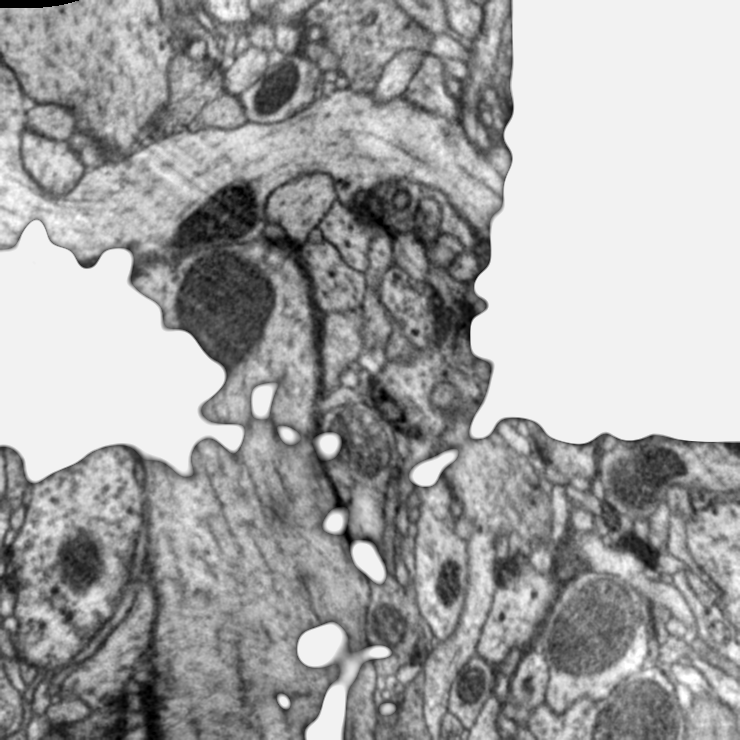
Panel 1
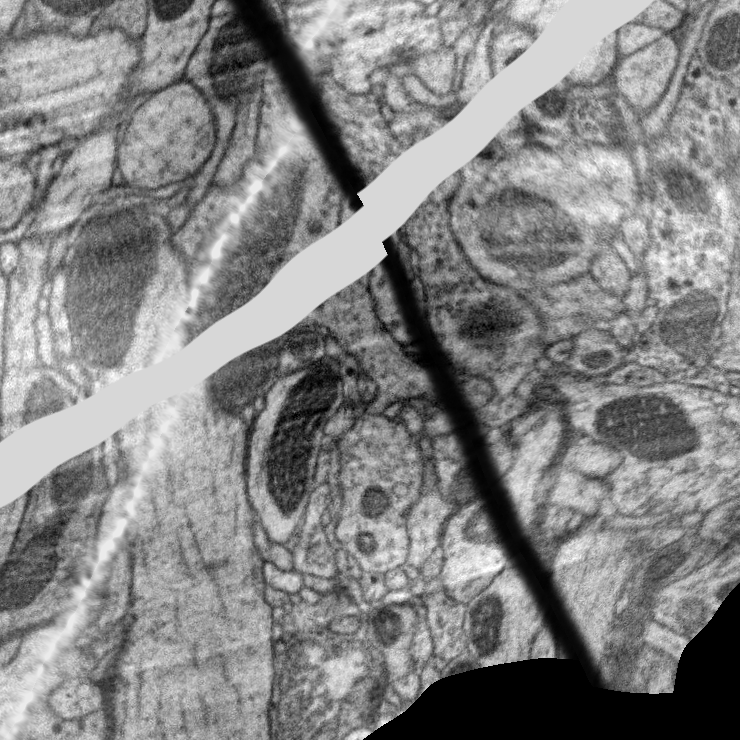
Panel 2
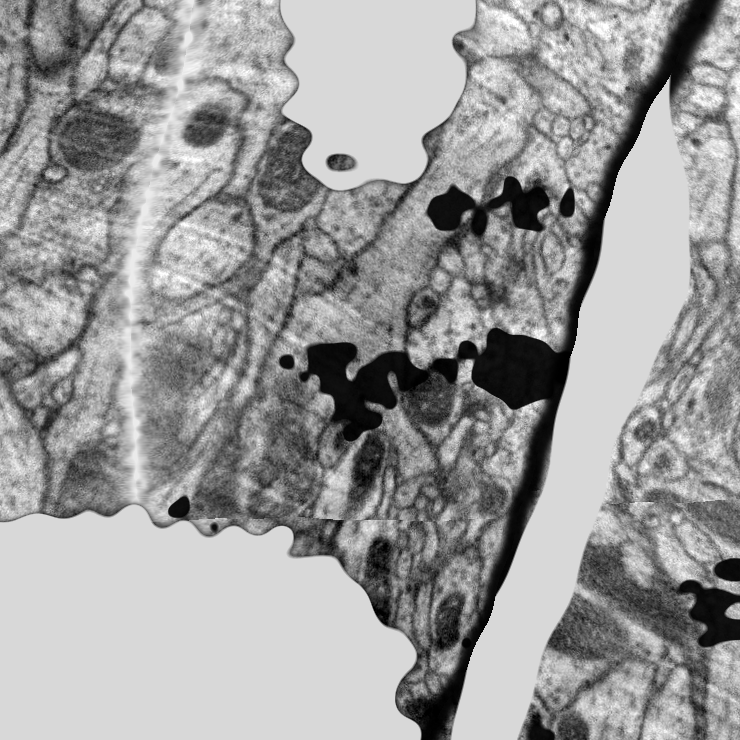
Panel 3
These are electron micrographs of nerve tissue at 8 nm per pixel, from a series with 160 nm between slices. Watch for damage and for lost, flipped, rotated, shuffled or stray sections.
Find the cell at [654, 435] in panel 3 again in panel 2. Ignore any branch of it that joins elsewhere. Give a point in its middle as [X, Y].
[597, 359]

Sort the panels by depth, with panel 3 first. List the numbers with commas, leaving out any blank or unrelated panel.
3, 2, 1

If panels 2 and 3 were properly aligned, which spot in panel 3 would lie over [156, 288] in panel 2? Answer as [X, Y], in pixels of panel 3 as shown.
[219, 398]

